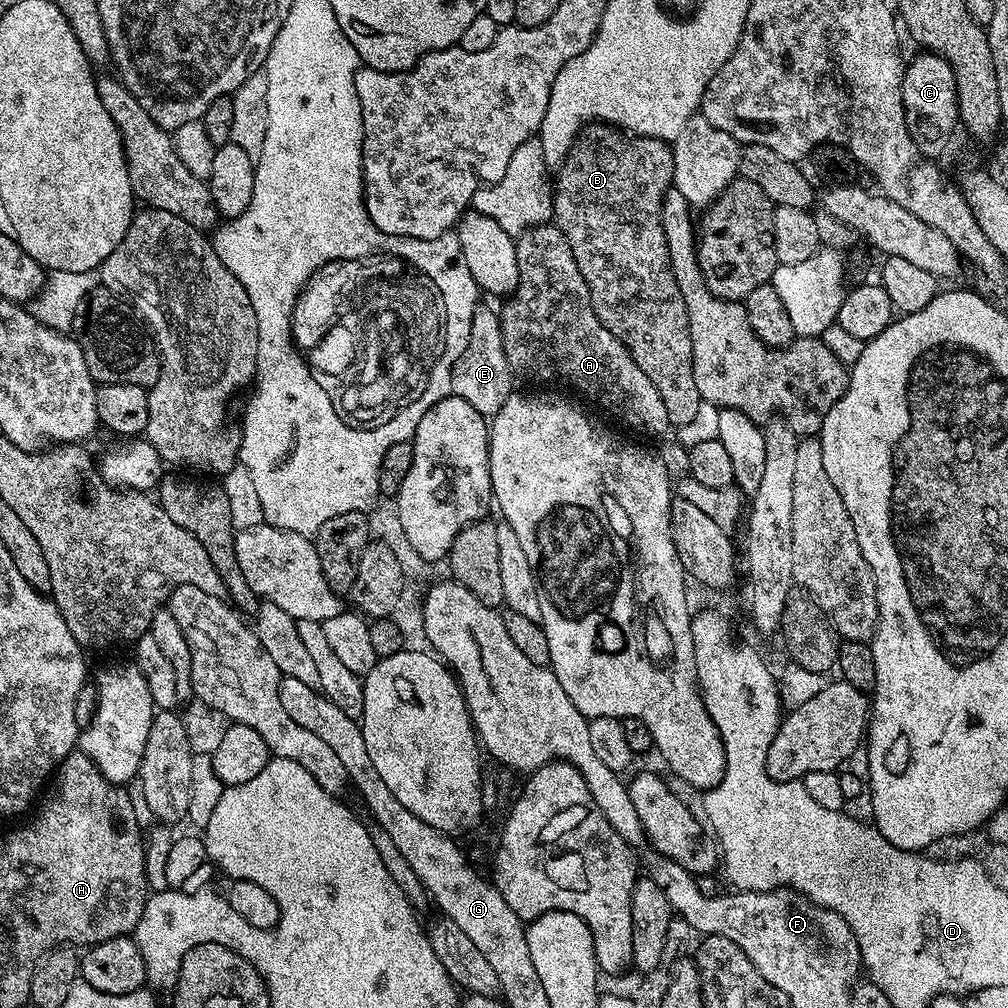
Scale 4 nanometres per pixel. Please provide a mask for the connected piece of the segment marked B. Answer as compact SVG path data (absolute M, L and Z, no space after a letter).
M593 122L581 131L555 173L552 215L556 227L562 230L566 242L570 242L574 262L578 262L578 270L590 290L594 314L598 314L602 326L626 346L630 358L642 366L642 374L654 382L654 390L662 394L662 403L666 405L669 425L679 429L694 419L702 401L698 385L694 383L688 310L673 274L661 223L661 206L664 195L672 187L673 172L674 158L669 141L633 136L610 124Z

